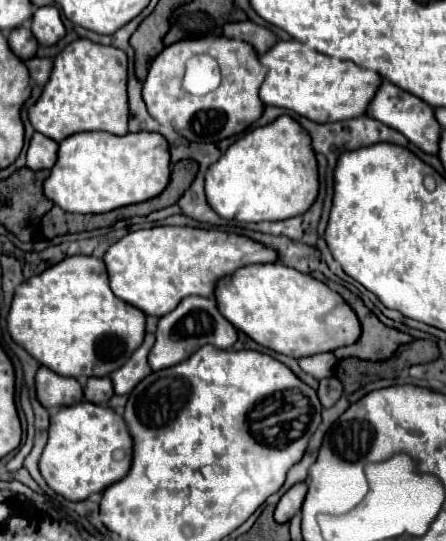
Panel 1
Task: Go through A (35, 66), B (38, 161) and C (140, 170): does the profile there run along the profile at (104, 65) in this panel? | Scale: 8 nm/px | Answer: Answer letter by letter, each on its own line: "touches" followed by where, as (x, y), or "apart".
A: touches (49, 73)
B: touches (47, 136)
C: touches (94, 131)

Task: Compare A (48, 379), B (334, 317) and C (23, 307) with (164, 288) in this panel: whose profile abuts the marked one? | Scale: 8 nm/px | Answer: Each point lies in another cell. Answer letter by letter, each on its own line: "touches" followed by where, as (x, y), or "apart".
A: apart
B: touches (238, 268)
C: touches (115, 294)

